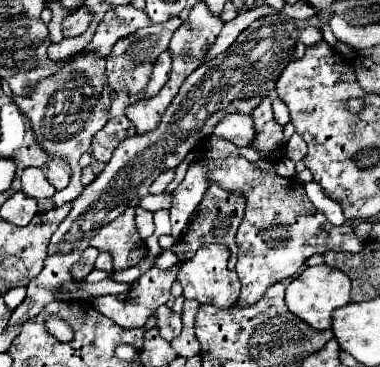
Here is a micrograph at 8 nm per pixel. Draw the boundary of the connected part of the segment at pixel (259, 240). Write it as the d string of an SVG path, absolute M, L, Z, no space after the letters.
M206 138L196 146L196 162L208 162L208 180L218 182L228 192L240 192L246 196L244 220L238 228L238 262L236 274L242 282L236 306L252 306L260 300L268 286L292 278L312 254L334 252L358 252L364 242L354 234L350 224L334 226L328 218L308 202L302 182L296 178L282 178L276 174L262 174L256 166L238 156L238 148L224 138Z

